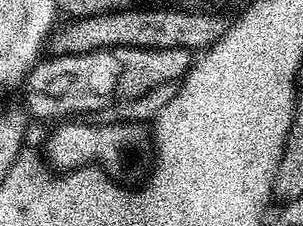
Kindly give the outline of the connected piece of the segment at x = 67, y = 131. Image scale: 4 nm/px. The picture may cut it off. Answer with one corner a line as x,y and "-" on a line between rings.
121,120
119,122
95,122
96,124
70,124
74,122
60,122
55,125
56,128
48,136
48,141
44,144
42,156
53,169
61,173
70,172
74,168
87,168
95,166
103,168
109,176
120,178
123,172
131,170
135,164
140,164
144,159
147,161
150,156
150,132
148,132
143,123
130,120

